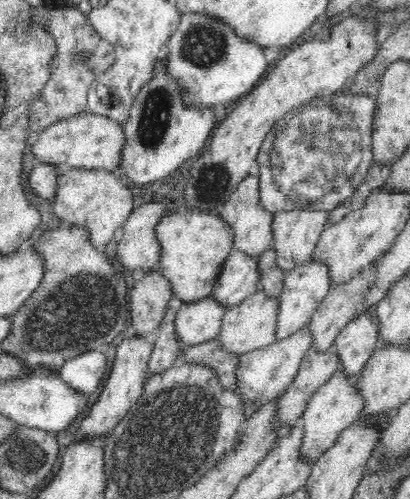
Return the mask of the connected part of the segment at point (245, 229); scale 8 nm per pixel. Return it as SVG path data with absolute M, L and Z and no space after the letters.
M248 175L240 184L237 185L235 191L229 195L224 205L219 209L220 215L233 227L234 249L243 252L246 256L259 256L264 251L272 247L274 240L272 221L274 214L262 208L259 203L260 197L260 180L258 177Z

